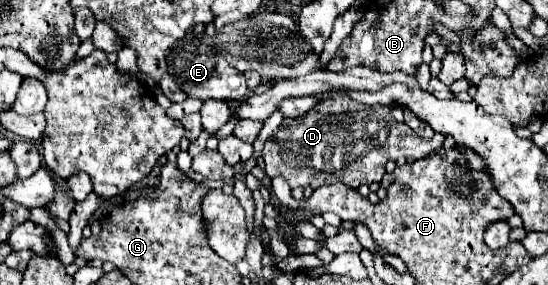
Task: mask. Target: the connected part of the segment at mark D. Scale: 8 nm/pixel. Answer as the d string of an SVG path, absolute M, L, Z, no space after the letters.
M331 94L325 96L315 108L311 108L305 116L301 118L285 118L279 126L279 130L265 142L263 148L263 162L265 162L265 172L269 178L283 176L291 188L319 188L323 184L347 184L349 188L359 188L361 184L373 184L381 182L385 174L385 164L389 160L397 158L427 158L427 154L433 154L441 150L445 136L435 134L431 140L423 140L409 126L403 122L397 122L391 116L391 110L387 106L361 106L355 100L351 100L345 94Z

